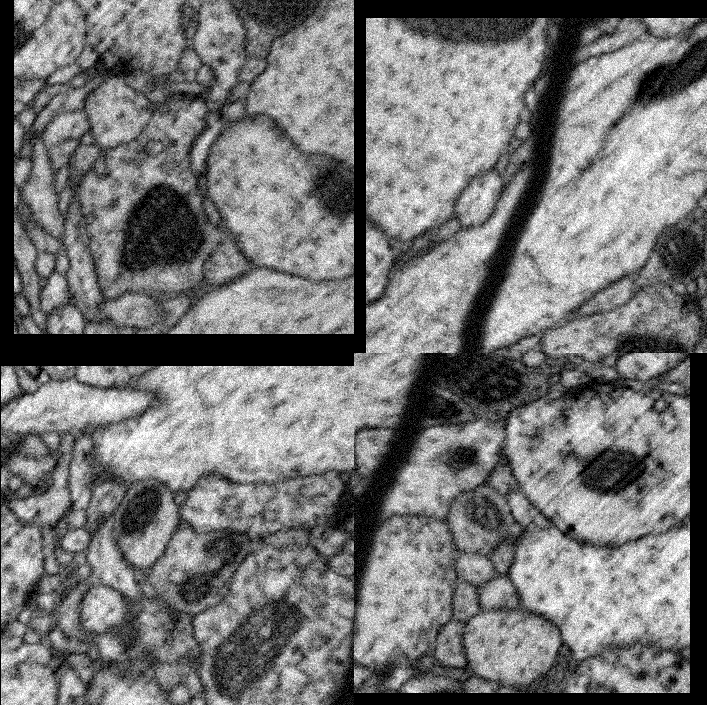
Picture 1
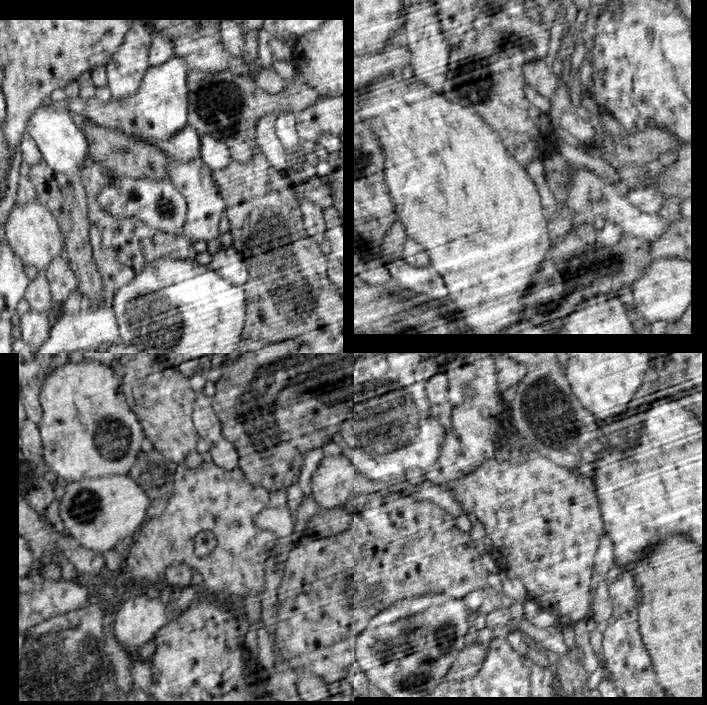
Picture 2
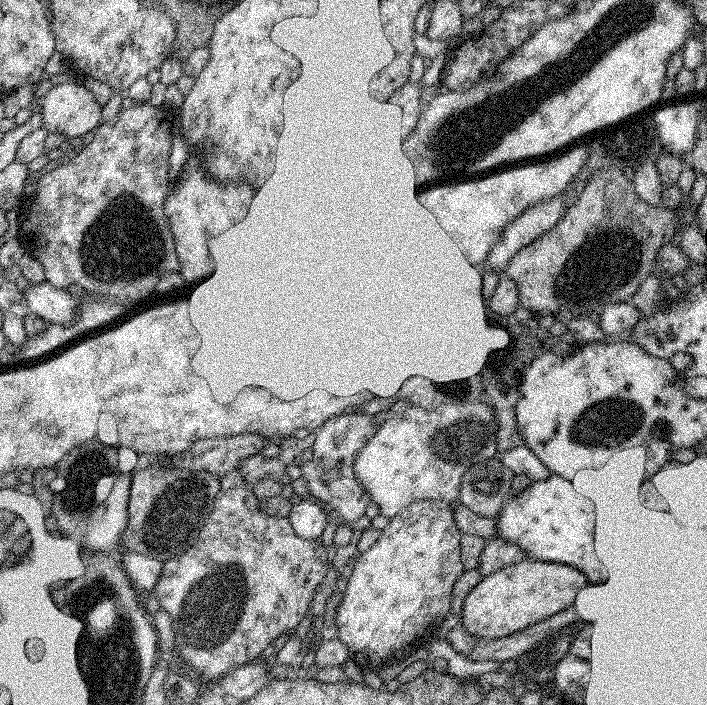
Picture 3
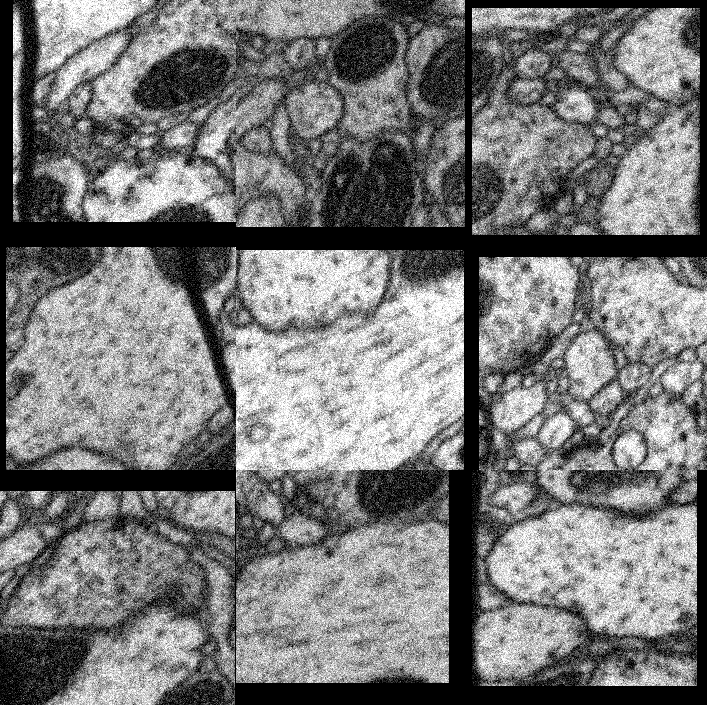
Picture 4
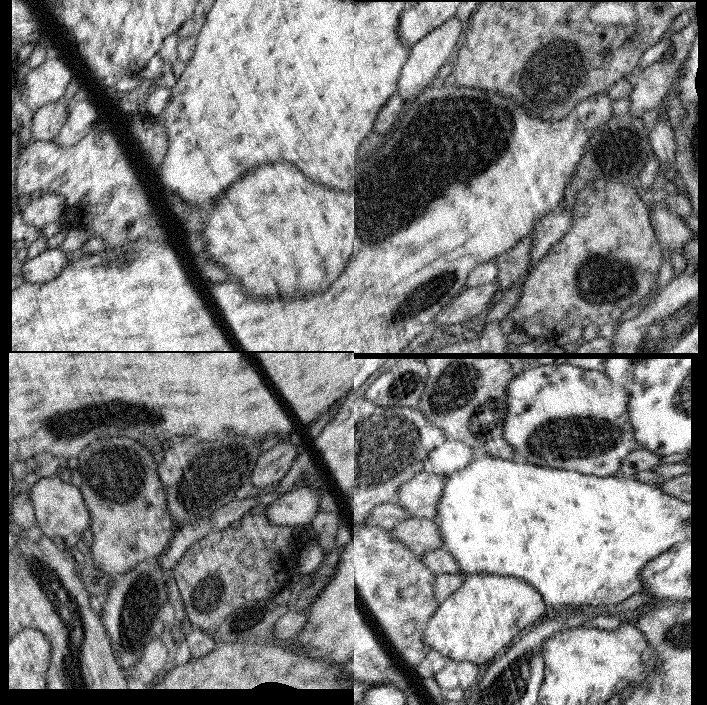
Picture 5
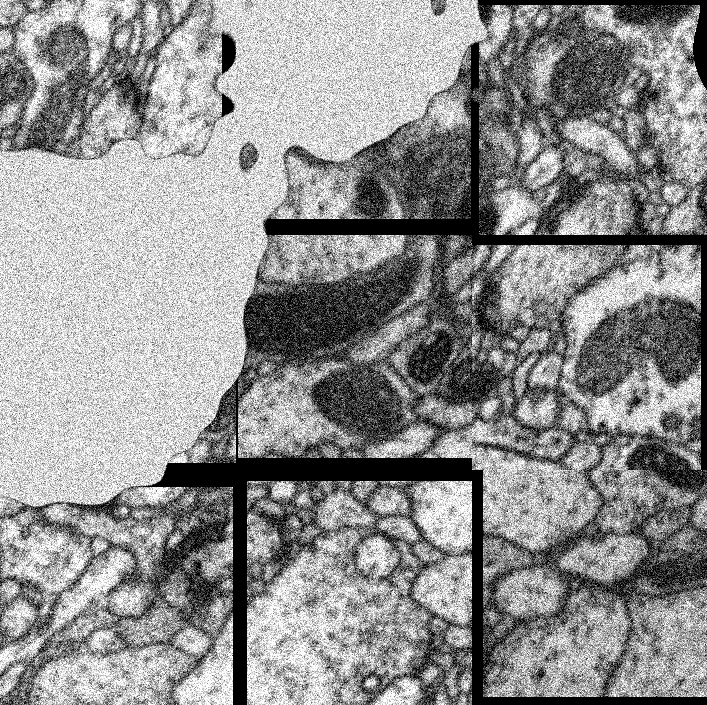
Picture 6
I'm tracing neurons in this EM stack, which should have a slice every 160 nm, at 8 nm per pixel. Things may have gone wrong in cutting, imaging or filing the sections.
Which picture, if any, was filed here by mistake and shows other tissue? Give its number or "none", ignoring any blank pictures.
2

